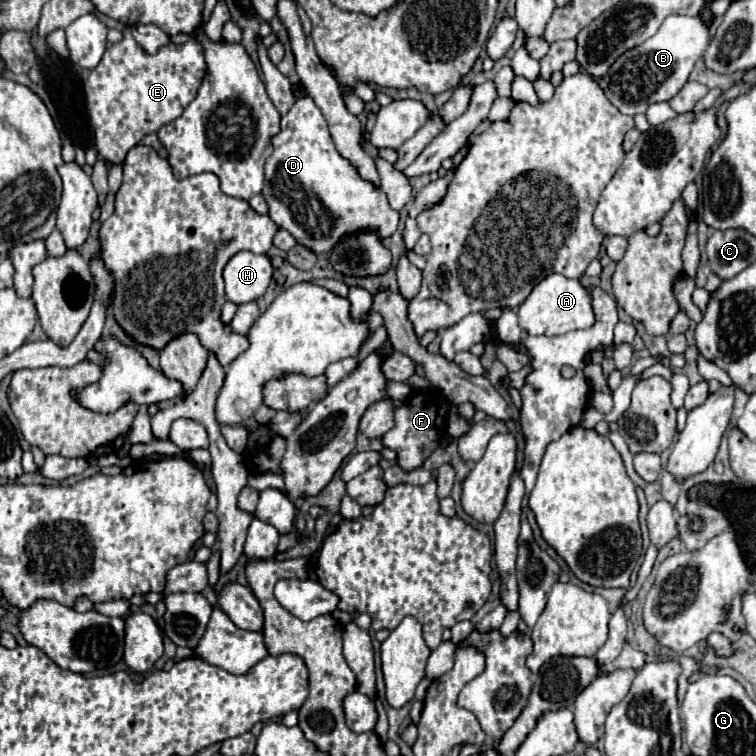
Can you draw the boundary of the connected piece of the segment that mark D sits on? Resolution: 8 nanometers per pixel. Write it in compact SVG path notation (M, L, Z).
M300 97L294 107L282 117L282 129L272 139L272 147L274 151L266 159L266 185L262 195L270 207L268 215L272 217L272 221L278 227L290 231L300 245L312 249L316 255L328 255L330 249L346 233L354 233L360 229L378 229L382 237L390 237L396 231L398 211L390 209L382 189L376 189L372 183L364 181L352 167L352 163L338 155L328 133L328 123L310 97Z

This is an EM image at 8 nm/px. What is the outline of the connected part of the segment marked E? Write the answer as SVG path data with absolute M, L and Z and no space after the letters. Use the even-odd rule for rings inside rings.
M97 10L93 14L108 28L120 29L124 33L120 43L108 45L104 57L96 69L90 71L90 77L84 83L86 109L94 129L96 149L106 161L122 163L126 153L136 147L144 135L154 133L162 125L180 117L188 103L196 97L196 91L206 73L204 49L200 43L190 39L182 45L168 43L150 55L138 45L126 25Z

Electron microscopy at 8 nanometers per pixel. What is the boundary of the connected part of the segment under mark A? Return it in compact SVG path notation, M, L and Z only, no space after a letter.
M552 273L546 279L542 279L526 297L526 301L520 305L518 321L528 335L552 337L552 335L564 335L572 329L586 329L594 323L590 295L578 279L568 279L564 275Z

